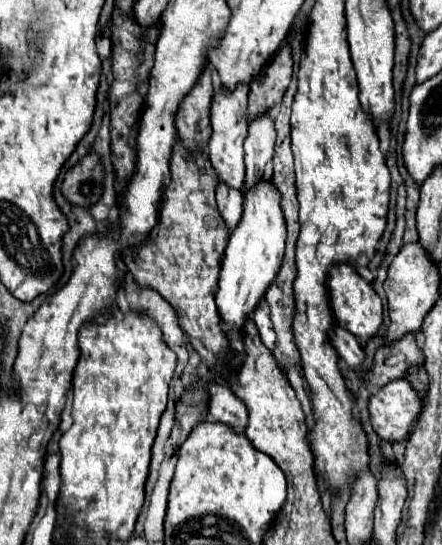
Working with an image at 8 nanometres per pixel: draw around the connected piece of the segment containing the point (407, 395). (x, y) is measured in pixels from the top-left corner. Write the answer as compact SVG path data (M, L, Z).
M405 378L391 380L389 384L379 388L369 398L369 422L371 422L373 430L375 430L375 434L381 440L387 440L387 442L403 442L409 436L409 430L411 430L413 422L417 420L419 412L421 412L419 394L411 386L407 386Z

